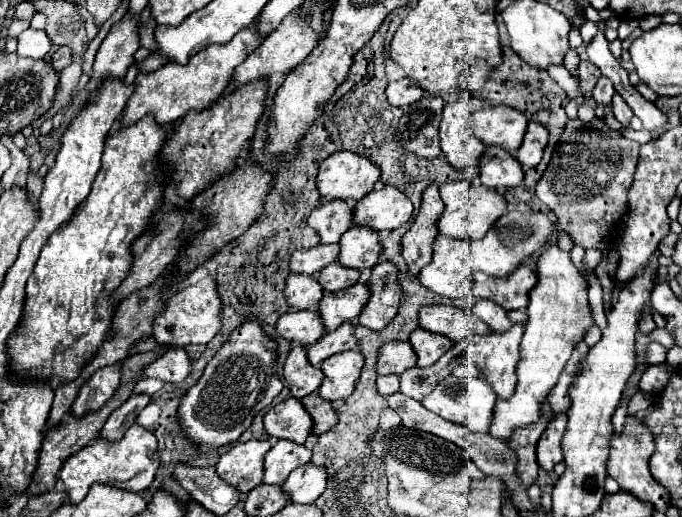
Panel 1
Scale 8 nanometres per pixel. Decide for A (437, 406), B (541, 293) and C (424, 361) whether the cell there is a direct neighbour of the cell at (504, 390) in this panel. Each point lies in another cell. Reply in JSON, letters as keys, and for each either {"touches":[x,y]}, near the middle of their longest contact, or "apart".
{"A":{"touches":[490,386]},"B":{"touches":[516,367]},"C":"apart"}

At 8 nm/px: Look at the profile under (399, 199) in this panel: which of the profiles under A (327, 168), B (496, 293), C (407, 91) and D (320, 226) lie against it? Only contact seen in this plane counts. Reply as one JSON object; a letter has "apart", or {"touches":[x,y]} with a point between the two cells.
{"A":{"touches":[363,196]},"B":"apart","C":"apart","D":{"touches":[352,215]}}

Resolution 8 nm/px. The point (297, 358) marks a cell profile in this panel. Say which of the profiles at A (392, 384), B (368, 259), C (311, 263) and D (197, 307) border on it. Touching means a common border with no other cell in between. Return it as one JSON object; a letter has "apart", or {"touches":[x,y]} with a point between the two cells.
{"A":"apart","B":"apart","C":"apart","D":"apart"}

